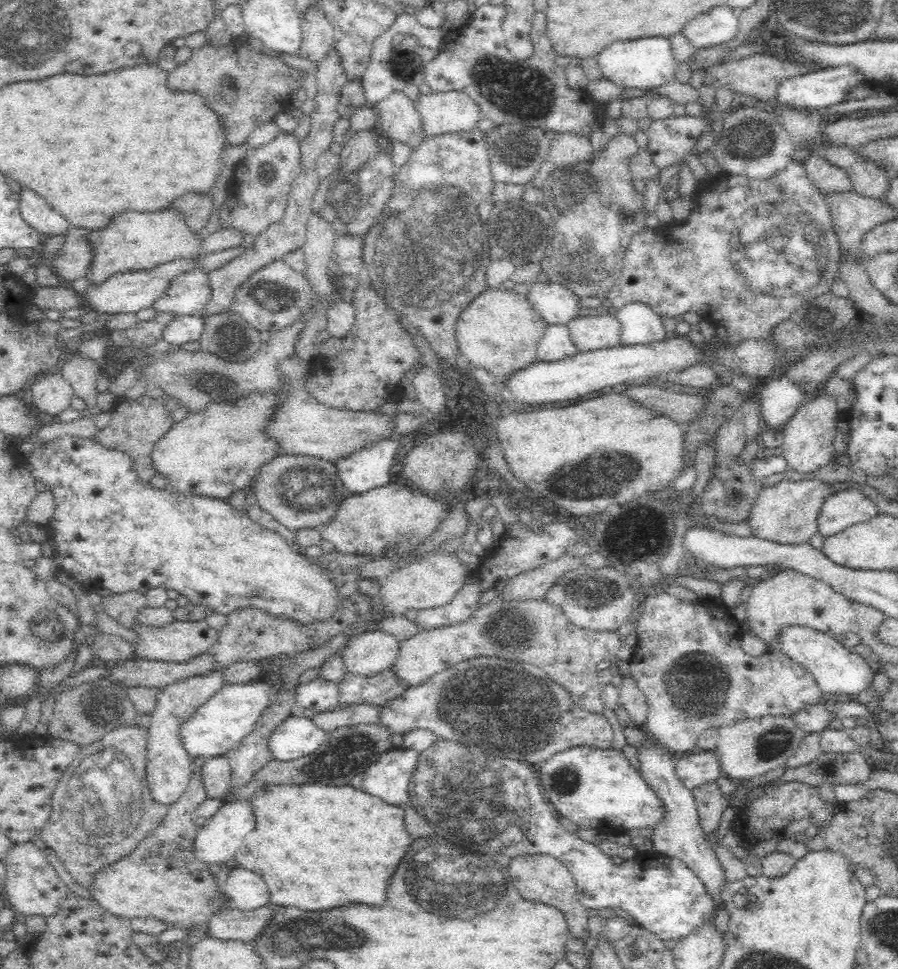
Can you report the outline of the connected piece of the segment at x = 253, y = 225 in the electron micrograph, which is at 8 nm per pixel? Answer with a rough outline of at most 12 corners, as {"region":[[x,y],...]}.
{"region":[[301,140],[245,156],[218,220],[257,237],[284,216]]}

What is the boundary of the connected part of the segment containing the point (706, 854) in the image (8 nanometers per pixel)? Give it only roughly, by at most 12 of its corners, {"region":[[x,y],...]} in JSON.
{"region":[[661,746],[638,750],[639,771],[663,806],[654,850],[680,860],[722,906],[724,870],[692,791]]}

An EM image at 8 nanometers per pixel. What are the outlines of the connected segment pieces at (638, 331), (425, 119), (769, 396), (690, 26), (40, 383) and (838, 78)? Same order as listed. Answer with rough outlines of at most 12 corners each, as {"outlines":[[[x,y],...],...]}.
{"outlines":[[[641,302],[618,309],[620,344],[661,341],[663,317]],[[462,92],[412,100],[428,137],[472,130],[480,109]],[[781,373],[758,384],[764,429],[783,431],[808,397]],[[725,4],[689,20],[681,35],[705,49],[734,40],[738,14]],[[57,370],[36,378],[33,406],[46,417],[70,408],[74,389]],[[852,67],[810,70],[783,80],[773,101],[822,110],[864,79]]]}

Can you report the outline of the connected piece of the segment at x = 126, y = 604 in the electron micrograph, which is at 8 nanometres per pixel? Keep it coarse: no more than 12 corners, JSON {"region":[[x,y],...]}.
{"region":[[131,591],[102,601],[106,615],[125,629],[138,624],[147,607],[144,594]]}

